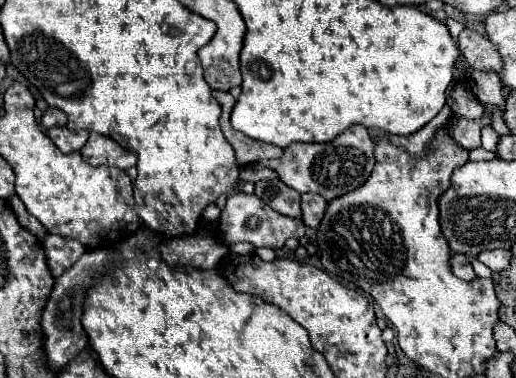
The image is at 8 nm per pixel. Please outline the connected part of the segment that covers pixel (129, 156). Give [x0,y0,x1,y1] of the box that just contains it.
[81,133,137,169]

